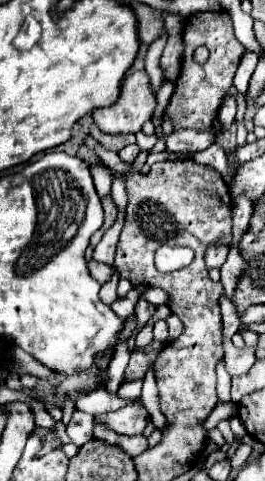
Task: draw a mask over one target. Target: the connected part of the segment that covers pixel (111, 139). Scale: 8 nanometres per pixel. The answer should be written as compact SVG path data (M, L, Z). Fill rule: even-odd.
M96 125L90 127L90 135L96 141L100 141L106 149L110 149L110 151L120 151L122 147L136 143L136 137L134 135L108 135L108 133L102 133Z

